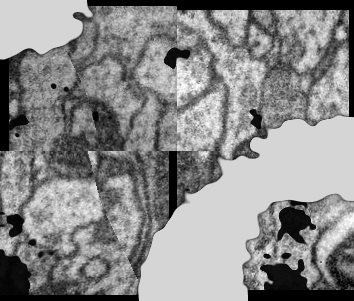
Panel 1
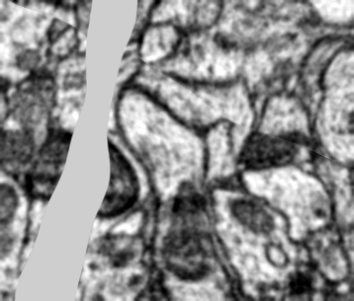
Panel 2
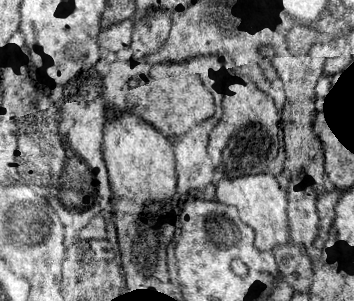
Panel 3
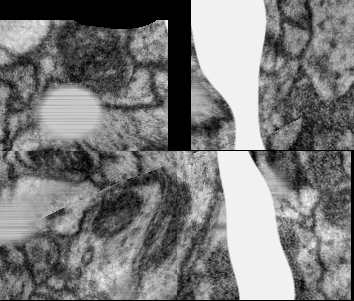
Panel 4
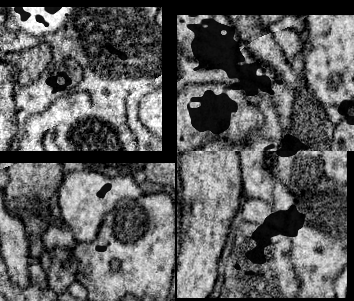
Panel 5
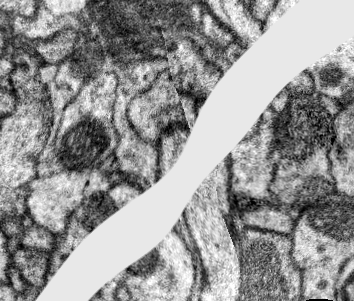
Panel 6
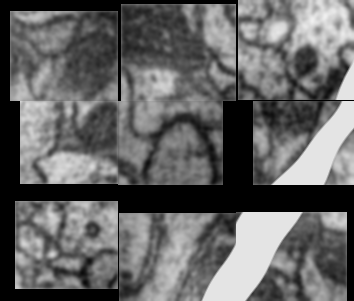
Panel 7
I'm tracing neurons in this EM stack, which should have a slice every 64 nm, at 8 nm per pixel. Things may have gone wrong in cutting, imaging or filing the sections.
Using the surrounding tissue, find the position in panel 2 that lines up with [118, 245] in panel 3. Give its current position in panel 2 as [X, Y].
[150, 238]

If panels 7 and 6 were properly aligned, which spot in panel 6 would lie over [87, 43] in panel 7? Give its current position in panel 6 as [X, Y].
[80, 50]

